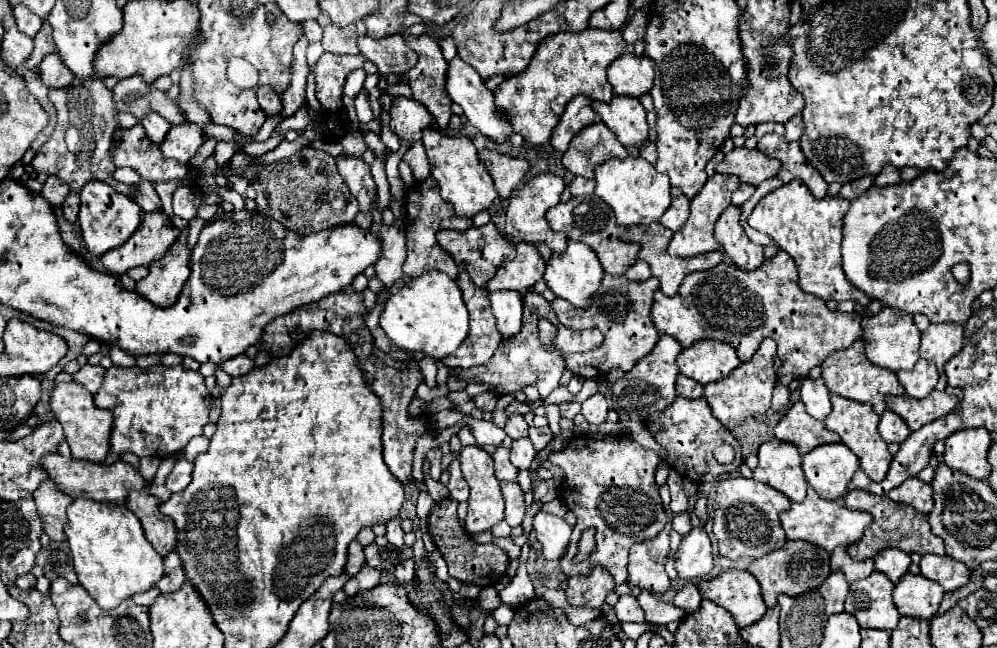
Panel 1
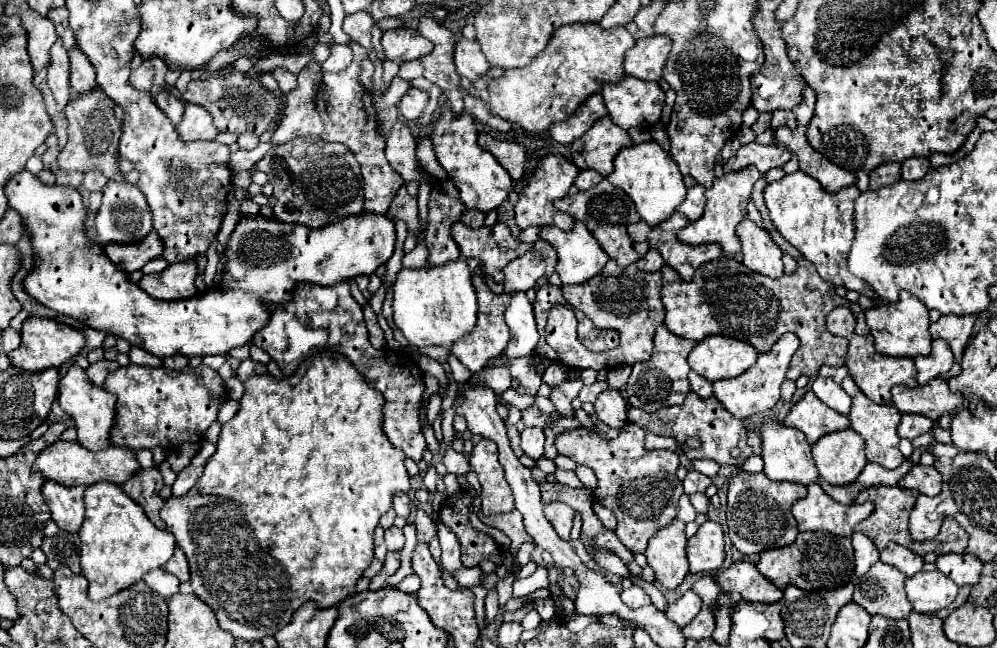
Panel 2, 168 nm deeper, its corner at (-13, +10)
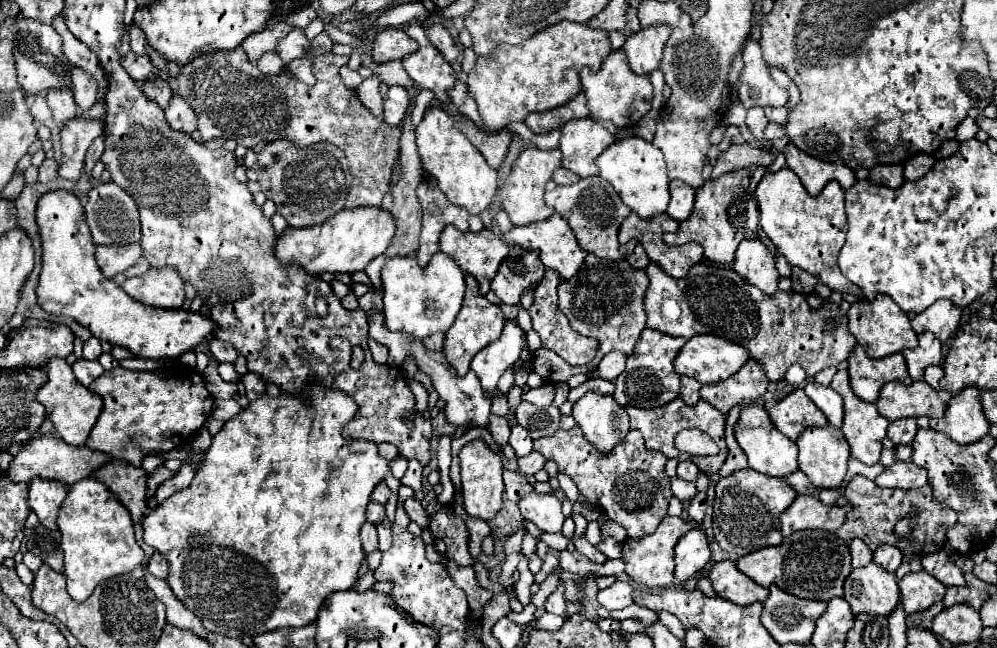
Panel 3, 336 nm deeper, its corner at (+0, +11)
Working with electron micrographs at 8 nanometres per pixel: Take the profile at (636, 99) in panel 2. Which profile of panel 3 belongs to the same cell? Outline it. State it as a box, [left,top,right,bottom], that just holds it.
[579,50,653,128]

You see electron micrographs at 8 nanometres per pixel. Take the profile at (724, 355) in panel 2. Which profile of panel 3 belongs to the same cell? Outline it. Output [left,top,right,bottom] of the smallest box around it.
[675,334,749,384]

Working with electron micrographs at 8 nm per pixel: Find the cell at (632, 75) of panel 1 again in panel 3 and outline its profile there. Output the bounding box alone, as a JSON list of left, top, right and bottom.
[623,24,671,74]

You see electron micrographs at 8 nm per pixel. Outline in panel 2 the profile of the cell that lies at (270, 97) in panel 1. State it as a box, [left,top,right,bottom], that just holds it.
[272,67,298,95]

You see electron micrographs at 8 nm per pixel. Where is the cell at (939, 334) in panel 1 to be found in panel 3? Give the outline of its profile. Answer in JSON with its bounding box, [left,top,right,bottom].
[911,302,961,342]

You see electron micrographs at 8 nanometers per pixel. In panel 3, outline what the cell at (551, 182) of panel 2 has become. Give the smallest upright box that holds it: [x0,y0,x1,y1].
[499,148,561,226]

